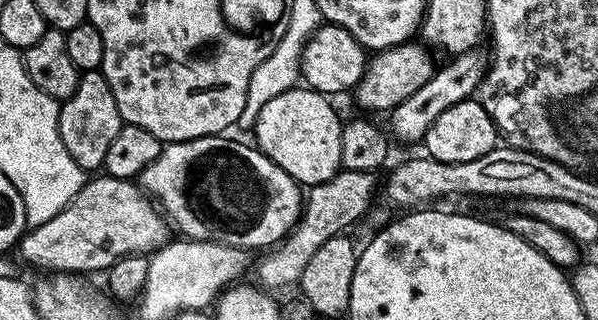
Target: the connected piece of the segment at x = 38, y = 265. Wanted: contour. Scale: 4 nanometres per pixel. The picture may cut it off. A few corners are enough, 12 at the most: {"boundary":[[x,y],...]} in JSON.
{"boundary":[[106,175],[17,254],[52,273],[92,275],[172,240],[134,180]]}

